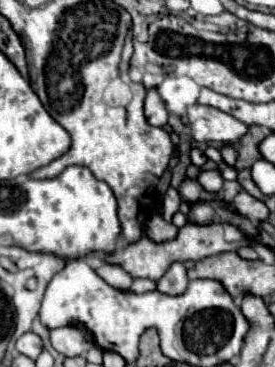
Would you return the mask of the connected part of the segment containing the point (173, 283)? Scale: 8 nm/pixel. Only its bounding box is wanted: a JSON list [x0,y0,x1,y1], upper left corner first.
[157,263,189,295]

